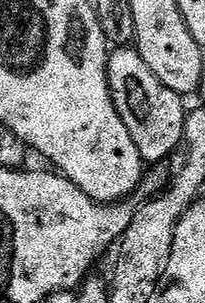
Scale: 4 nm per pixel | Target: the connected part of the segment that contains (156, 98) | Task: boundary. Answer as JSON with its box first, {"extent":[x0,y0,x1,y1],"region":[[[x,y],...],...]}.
{"extent":[106,46,188,165],"region":[[[129,46],[109,52],[106,61],[106,80],[110,83],[109,102],[113,110],[120,113],[124,125],[128,125],[128,133],[132,133],[136,149],[140,149],[143,164],[158,165],[169,160],[182,145],[184,121],[188,110],[187,104],[182,104],[185,103],[183,96],[172,93],[172,89],[160,85],[152,69],[144,65],[137,50]]]}

